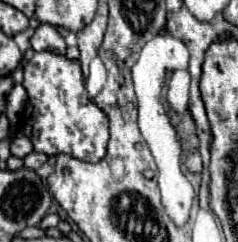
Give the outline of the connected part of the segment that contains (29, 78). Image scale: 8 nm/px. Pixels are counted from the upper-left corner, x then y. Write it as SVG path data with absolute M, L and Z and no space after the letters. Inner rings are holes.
M36 52L24 66L24 88L28 102L20 114L20 130L30 138L36 152L70 154L86 162L104 158L108 144L108 120L88 98L78 60L68 60L52 52Z

